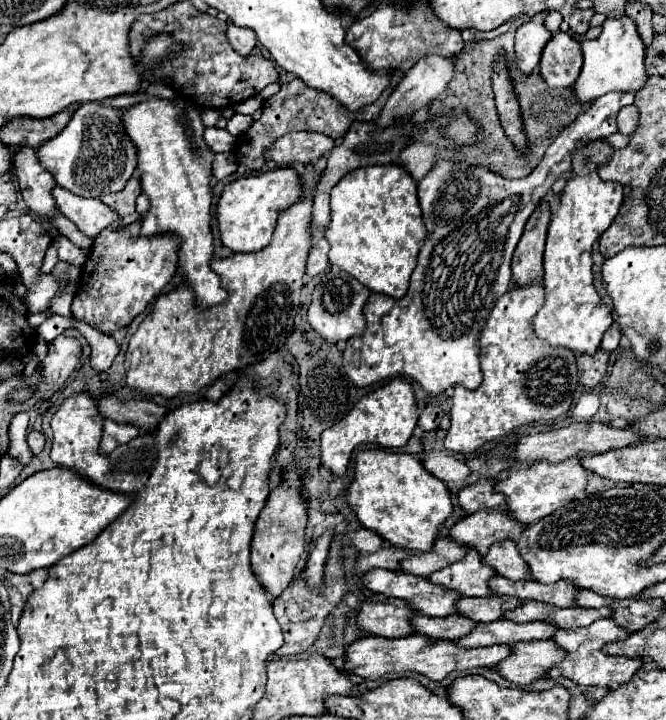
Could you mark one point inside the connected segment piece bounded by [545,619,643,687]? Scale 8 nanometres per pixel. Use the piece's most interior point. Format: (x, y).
(585, 664)

